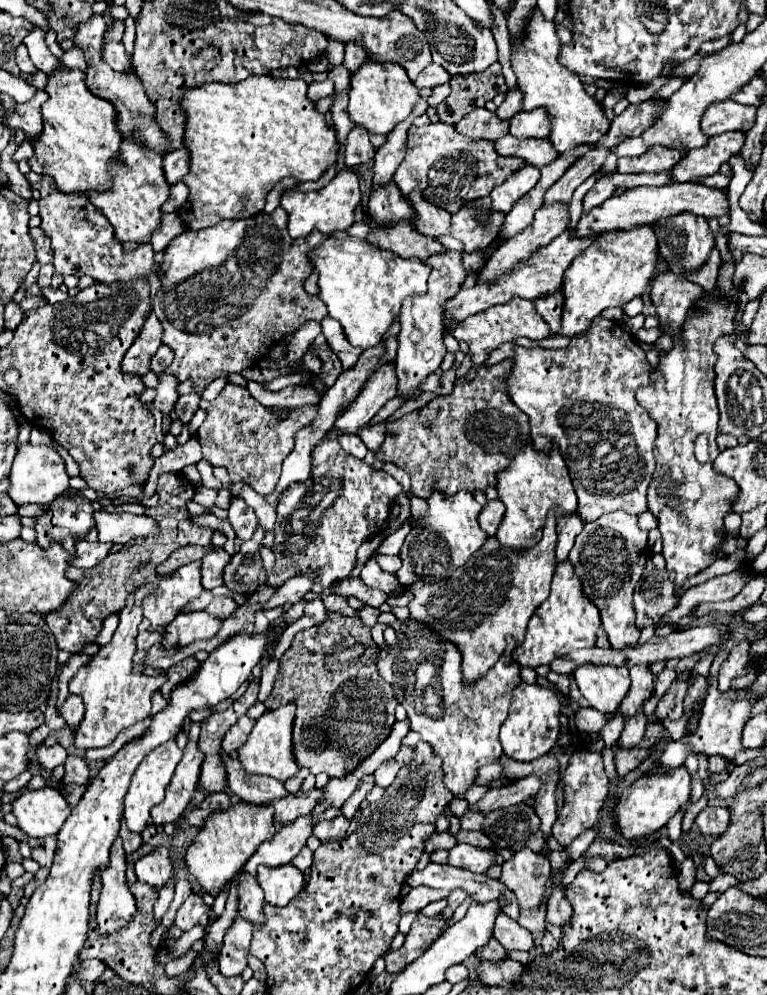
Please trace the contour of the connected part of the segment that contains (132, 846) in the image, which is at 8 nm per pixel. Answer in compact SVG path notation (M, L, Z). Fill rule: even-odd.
M125 823L121 825L119 837L123 839L123 847L125 847L125 851L127 851L127 853L135 853L135 851L137 851L137 849L143 845L143 839L141 839L141 835L137 835L137 833L131 833L131 831L127 829L127 825L125 825Z

